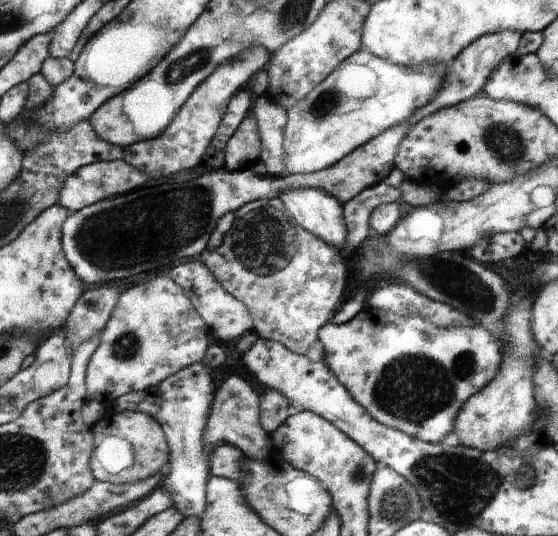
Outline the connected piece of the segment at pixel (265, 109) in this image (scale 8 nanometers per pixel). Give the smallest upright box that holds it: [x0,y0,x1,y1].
[253,96,290,177]

